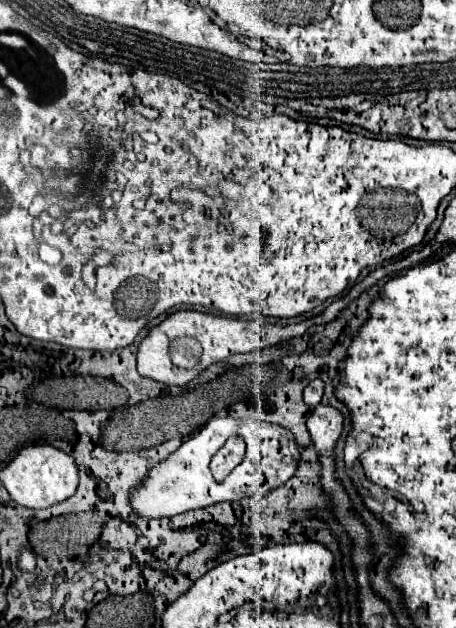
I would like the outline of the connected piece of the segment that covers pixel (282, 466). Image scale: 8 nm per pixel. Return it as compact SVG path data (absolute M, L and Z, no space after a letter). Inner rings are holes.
M220 417L208 421L200 433L184 441L166 461L154 465L148 475L130 489L130 507L134 517L160 519L172 517L190 509L202 509L220 501L238 501L254 493L270 493L272 489L286 483L298 467L296 441L288 431L272 423L250 423L232 417ZM240 433L246 441L246 457L224 481L216 481L210 473L212 455L232 435Z

